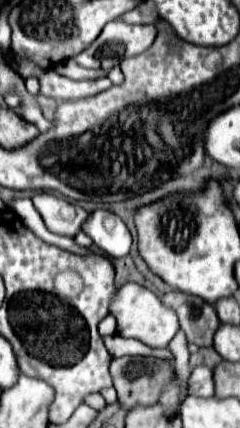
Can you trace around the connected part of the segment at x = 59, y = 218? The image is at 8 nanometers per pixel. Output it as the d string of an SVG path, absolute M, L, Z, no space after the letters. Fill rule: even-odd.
M37 194L31 198L37 212L41 214L45 226L53 234L75 238L75 234L81 230L83 222L89 218L89 214L75 204L65 202L63 198L51 196L51 194Z

